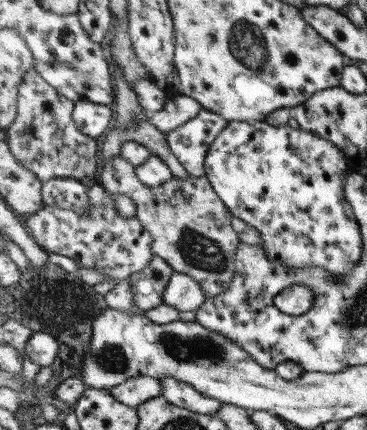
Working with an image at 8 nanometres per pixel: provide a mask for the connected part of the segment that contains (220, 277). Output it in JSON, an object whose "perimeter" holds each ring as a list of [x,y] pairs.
{"perimeter":[[[121,156],[110,160],[100,160],[102,171],[100,173],[101,184],[112,194],[125,194],[136,201],[137,217],[147,227],[154,239],[153,252],[161,255],[176,273],[189,274],[203,287],[204,294],[215,297],[225,293],[232,284],[236,270],[236,255],[239,248],[240,233],[233,225],[233,212],[215,191],[210,179],[204,175],[201,177],[178,178],[173,176],[166,184],[155,187],[146,186],[136,174],[136,166],[132,165]]]}

